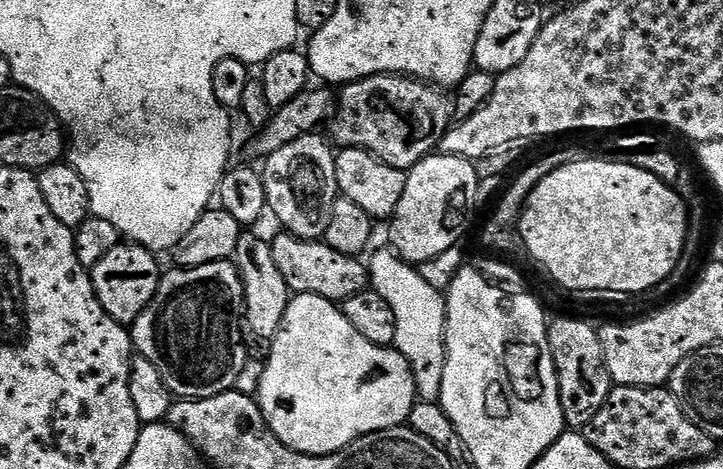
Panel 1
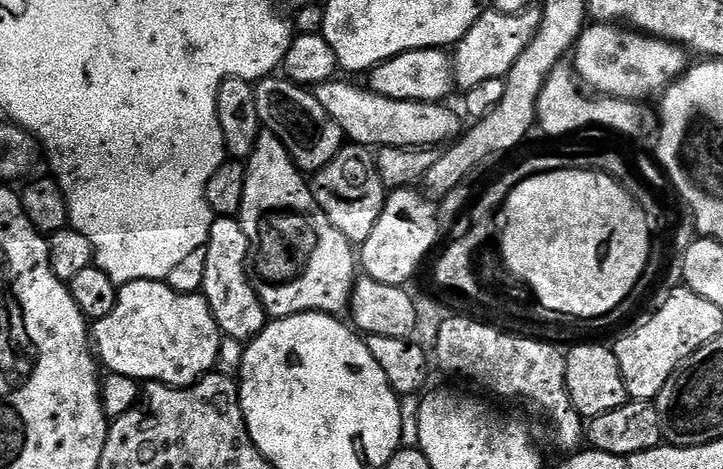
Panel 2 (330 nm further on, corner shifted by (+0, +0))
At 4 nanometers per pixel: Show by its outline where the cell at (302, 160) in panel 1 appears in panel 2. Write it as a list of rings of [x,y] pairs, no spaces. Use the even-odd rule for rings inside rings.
[[[265,78],[255,81],[256,105],[261,125],[279,138],[296,167],[304,174],[315,174],[331,162],[345,147],[344,131],[322,110],[307,87],[293,84],[287,78]]]

